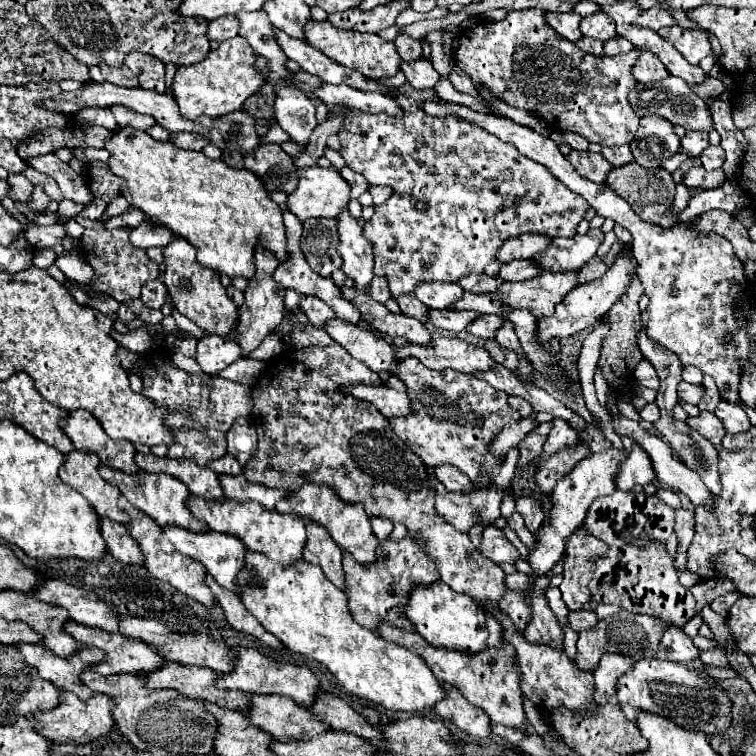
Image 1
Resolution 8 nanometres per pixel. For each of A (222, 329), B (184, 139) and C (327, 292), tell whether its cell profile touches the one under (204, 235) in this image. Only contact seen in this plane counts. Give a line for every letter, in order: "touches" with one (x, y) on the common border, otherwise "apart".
A: touches (196, 253)
B: touches (183, 148)
C: touches (285, 238)

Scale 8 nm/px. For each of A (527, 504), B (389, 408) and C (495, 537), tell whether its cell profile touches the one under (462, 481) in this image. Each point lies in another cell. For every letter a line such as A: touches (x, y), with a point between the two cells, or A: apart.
A: apart
B: apart
C: apart

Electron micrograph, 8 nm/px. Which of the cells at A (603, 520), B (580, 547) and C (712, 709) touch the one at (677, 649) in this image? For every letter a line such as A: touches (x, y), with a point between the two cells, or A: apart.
A: touches (675, 626)
B: apart
C: touches (671, 661)

